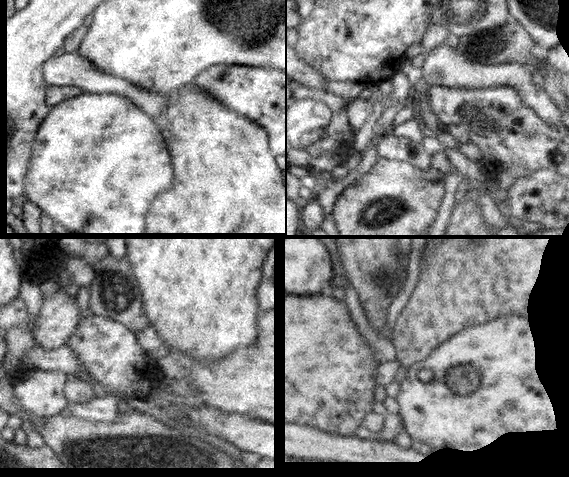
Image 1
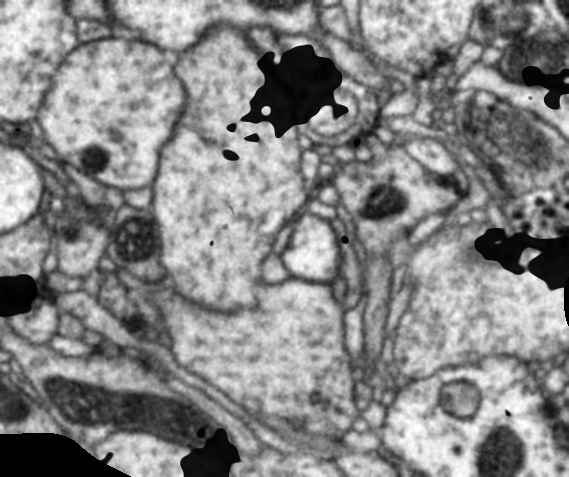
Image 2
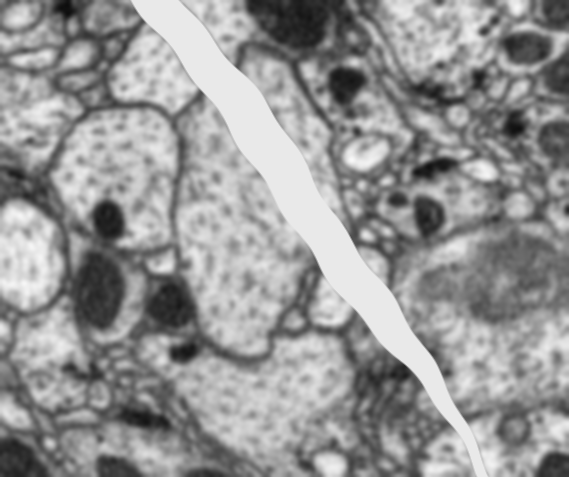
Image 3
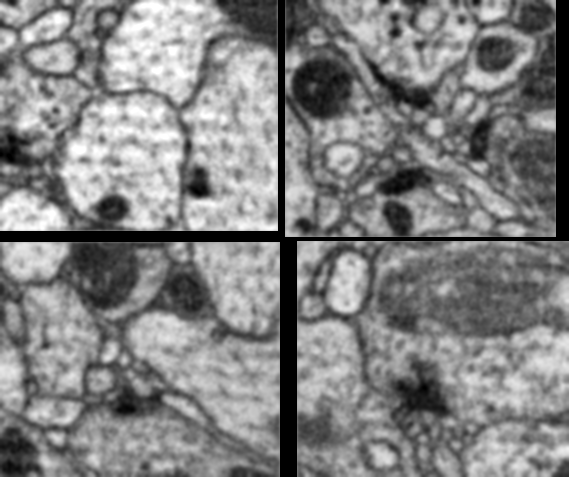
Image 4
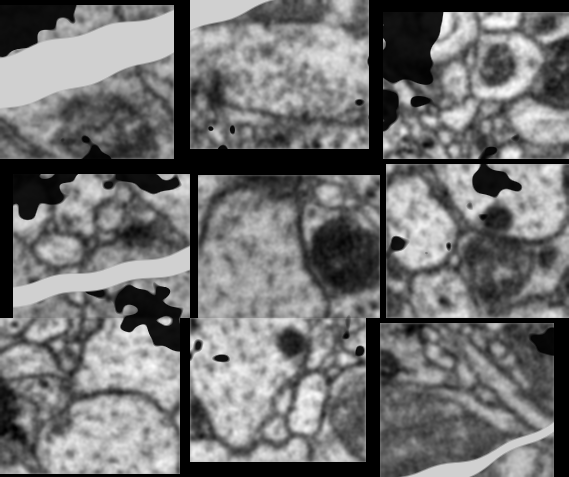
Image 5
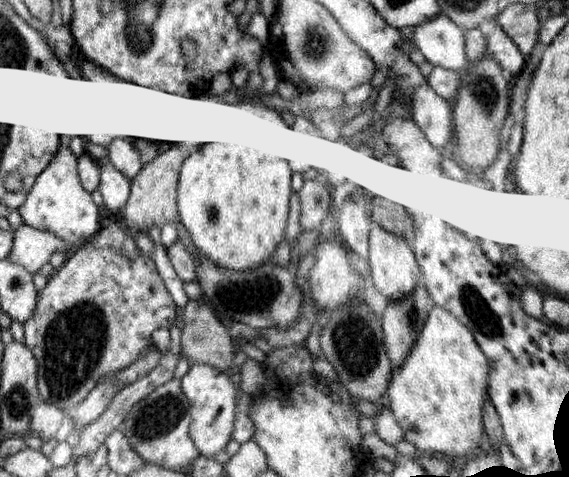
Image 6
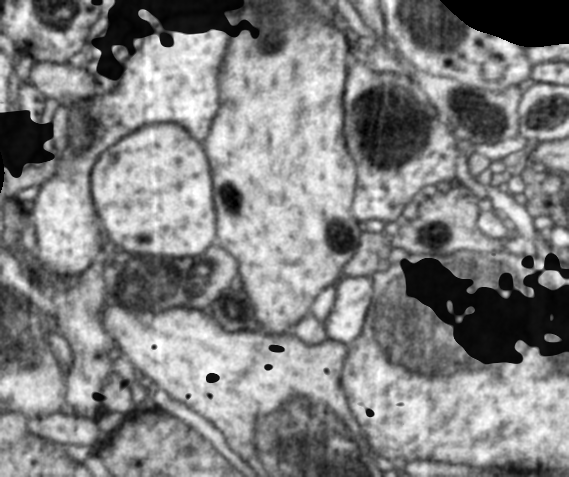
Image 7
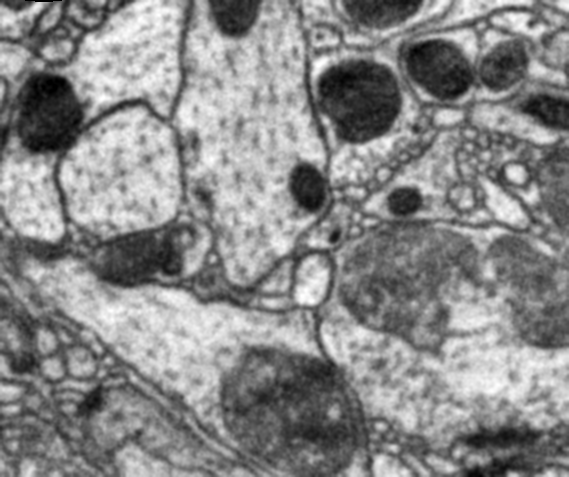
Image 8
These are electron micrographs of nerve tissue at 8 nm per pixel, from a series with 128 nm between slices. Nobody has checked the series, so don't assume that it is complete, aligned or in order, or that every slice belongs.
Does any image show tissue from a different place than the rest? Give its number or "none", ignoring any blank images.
6

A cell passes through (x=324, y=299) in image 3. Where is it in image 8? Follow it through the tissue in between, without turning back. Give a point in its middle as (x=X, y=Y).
(x=313, y=271)

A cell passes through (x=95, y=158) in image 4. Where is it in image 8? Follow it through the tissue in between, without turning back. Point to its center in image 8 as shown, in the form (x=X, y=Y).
(x=122, y=176)

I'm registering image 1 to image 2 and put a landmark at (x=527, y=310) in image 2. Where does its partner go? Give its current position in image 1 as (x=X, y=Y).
(x=518, y=278)

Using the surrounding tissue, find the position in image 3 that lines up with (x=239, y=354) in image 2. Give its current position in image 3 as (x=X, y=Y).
(x=257, y=413)

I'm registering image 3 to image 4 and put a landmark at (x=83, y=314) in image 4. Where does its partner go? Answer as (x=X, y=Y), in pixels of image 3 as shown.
(x=78, y=331)

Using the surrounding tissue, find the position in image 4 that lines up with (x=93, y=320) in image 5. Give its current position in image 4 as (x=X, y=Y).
(x=102, y=11)

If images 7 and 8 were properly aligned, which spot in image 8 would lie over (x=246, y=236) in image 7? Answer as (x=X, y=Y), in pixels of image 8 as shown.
(x=218, y=207)

